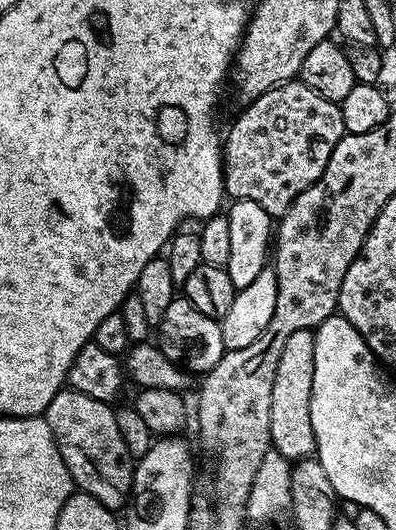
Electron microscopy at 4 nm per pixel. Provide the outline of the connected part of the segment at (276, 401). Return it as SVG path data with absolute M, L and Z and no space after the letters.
M302 328L292 333L285 342L278 358L276 373L273 376L273 388L270 391L269 430L272 449L292 462L310 459L315 453L316 438L313 434L312 418L309 414L309 402L312 398L314 373L314 331Z

